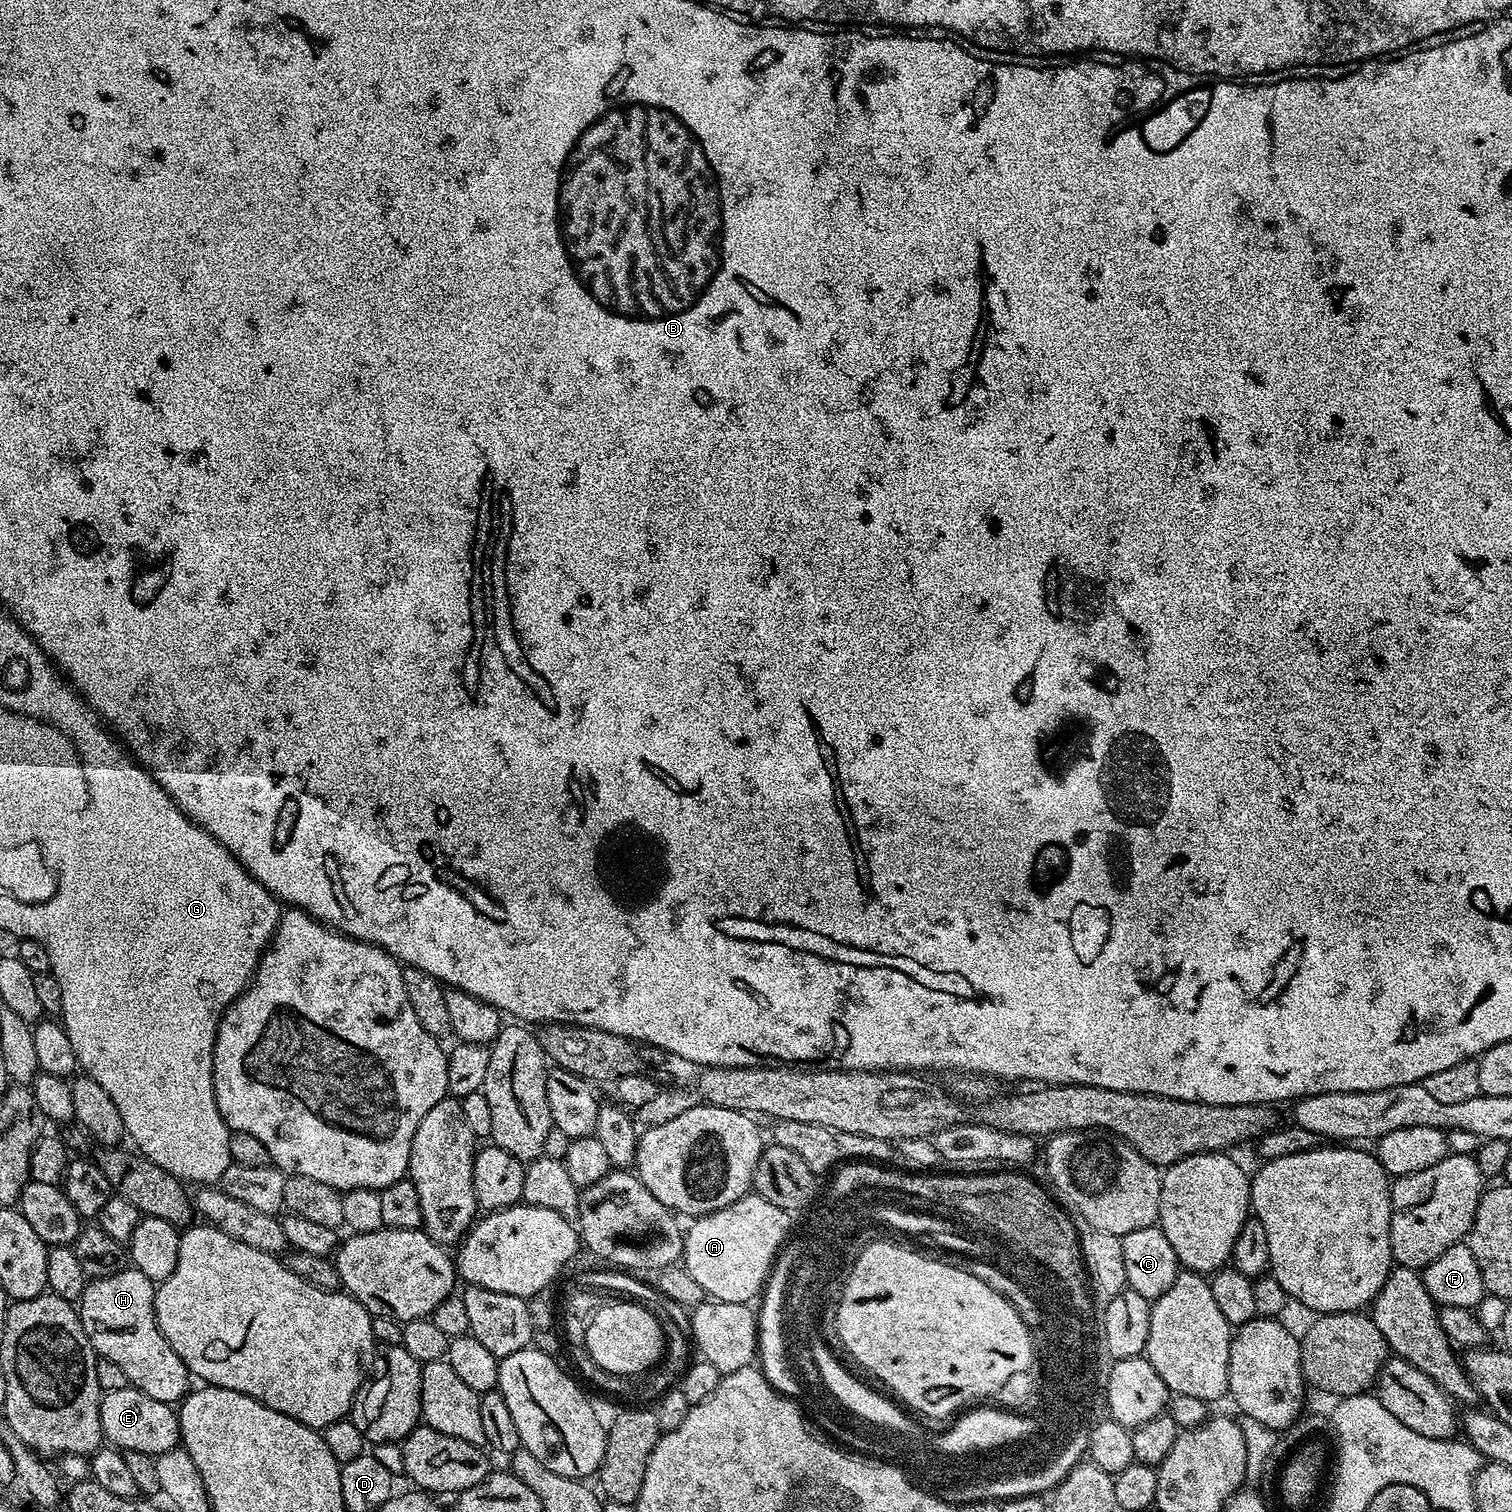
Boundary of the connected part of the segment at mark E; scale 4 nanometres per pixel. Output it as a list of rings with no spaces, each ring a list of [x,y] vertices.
[[[131,1386],[101,1395],[100,1421],[105,1441],[124,1452],[141,1452],[155,1458],[163,1452],[172,1451],[180,1440],[177,1409]]]

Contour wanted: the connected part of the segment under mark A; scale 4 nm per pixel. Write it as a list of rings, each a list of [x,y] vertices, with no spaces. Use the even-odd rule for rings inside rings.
[[[757,1194],[743,1196],[730,1206],[720,1208],[717,1212],[709,1212],[707,1216],[698,1216],[687,1225],[683,1233],[684,1251],[682,1253],[683,1267],[702,1286],[702,1290],[713,1301],[721,1304],[746,1304],[755,1301],[764,1291],[769,1272],[779,1254],[780,1249],[789,1239],[787,1234],[786,1215],[778,1206],[764,1201]]]

